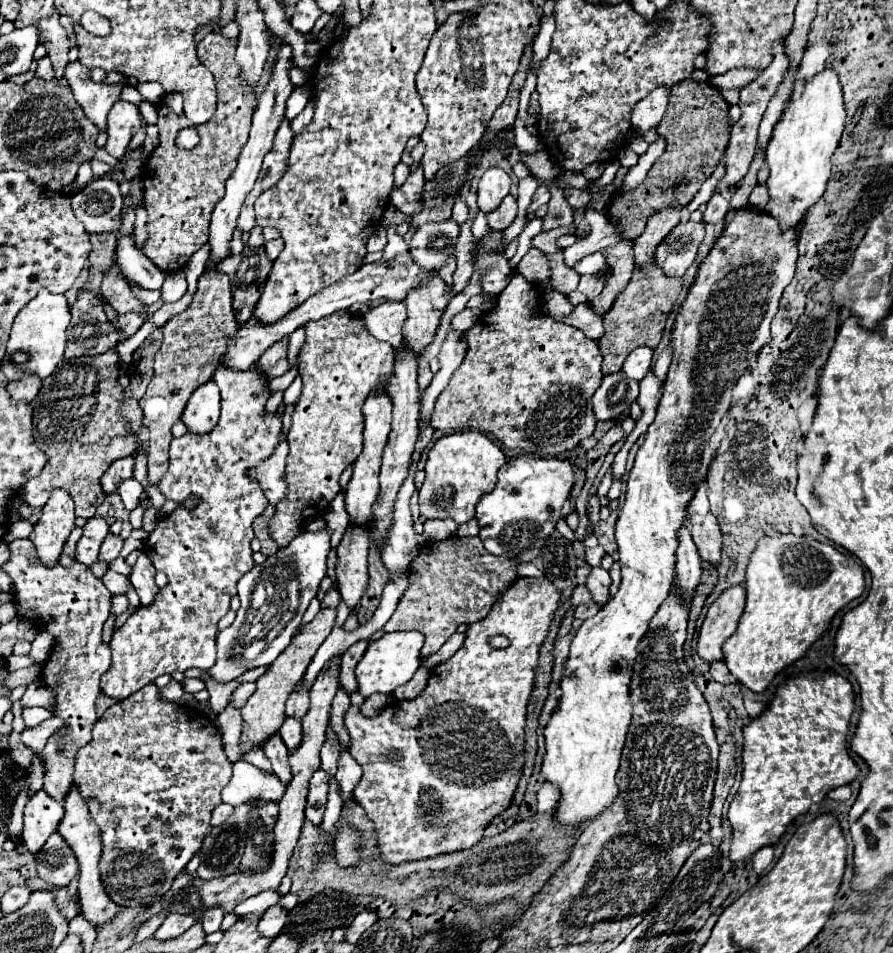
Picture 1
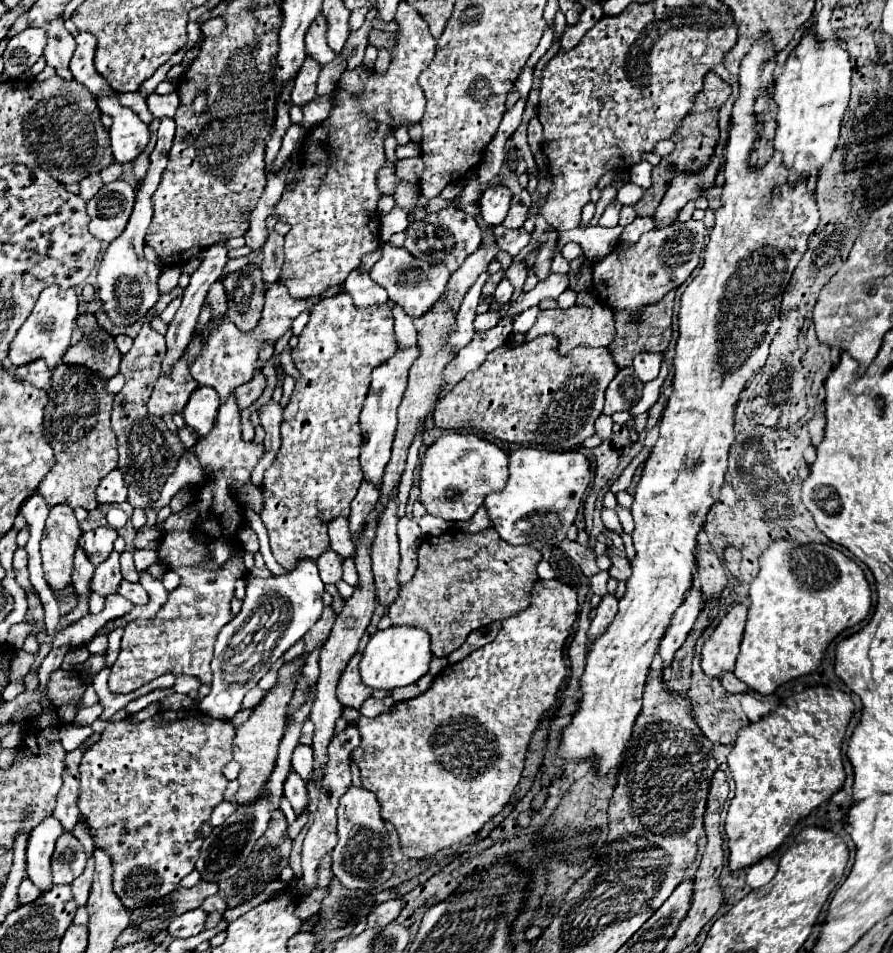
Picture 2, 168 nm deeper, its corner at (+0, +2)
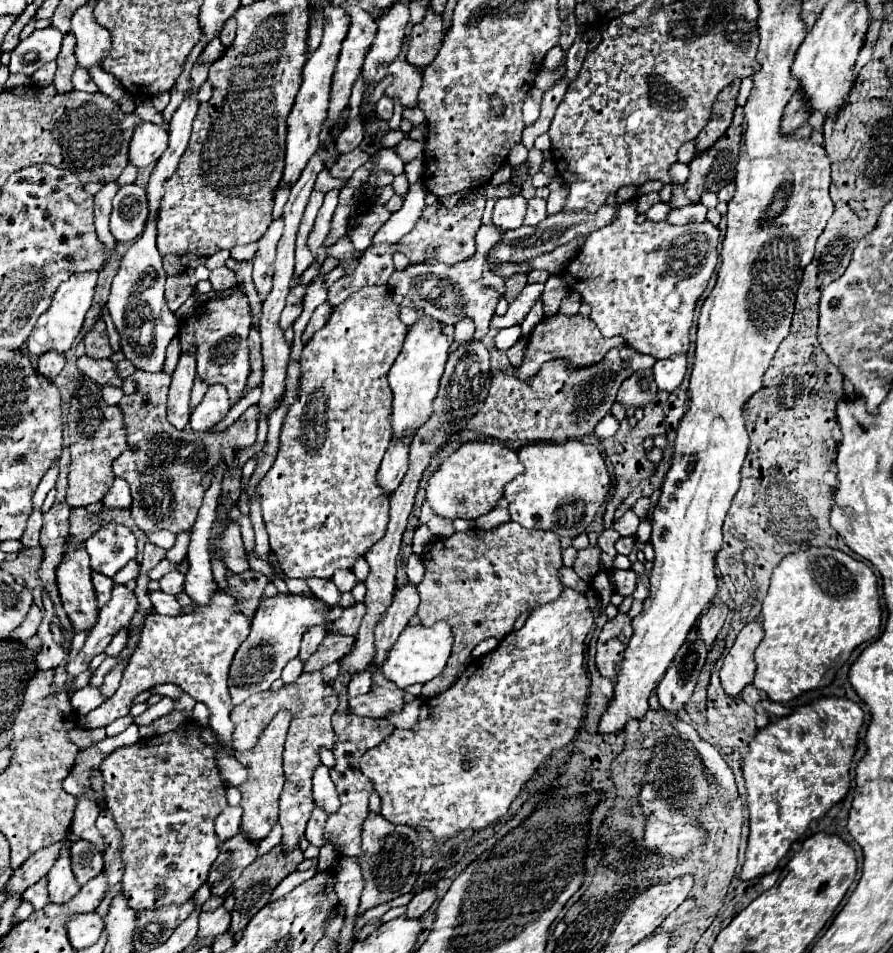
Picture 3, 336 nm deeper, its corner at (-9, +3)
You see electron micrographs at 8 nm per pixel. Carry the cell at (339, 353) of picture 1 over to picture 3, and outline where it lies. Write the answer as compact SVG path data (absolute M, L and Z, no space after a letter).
M370 286L334 306L324 328L304 346L300 358L302 388L284 418L278 456L258 484L270 548L288 578L332 578L334 570L352 568L356 556L362 556L384 536L388 496L376 484L376 470L390 444L392 394L386 374L402 350L406 330L400 320L400 306L394 304L388 286Z

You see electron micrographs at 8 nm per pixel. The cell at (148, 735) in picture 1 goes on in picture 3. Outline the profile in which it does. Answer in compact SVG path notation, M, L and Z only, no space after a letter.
M192 722L177 729L152 738L140 738L132 746L114 750L100 764L106 810L112 812L122 834L124 896L136 912L184 904L194 896L200 884L208 880L208 870L220 850L214 820L228 802L216 762L222 754L230 756L234 750L216 734L214 744L204 744L202 732L210 730L206 726Z

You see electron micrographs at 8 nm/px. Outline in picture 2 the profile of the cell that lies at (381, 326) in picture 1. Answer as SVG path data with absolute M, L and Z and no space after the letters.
M399 305L393 307L393 317L395 317L397 345L399 347L413 347L413 345L417 345L417 331L415 331L413 319Z

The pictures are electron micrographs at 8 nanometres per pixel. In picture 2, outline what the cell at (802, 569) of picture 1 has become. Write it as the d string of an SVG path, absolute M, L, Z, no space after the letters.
M775 541L759 559L761 571L751 583L749 617L741 643L741 653L735 665L735 677L747 683L761 695L771 695L779 685L815 673L829 643L845 629L861 623L871 609L871 589L861 567L843 555L839 549L829 545L809 543L801 545L795 541Z

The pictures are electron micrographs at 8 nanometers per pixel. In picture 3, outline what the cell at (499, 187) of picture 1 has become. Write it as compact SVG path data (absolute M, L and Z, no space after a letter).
M512 194L508 198L496 200L492 222L502 230L514 230L522 226L524 212L526 212L526 198L522 194Z

